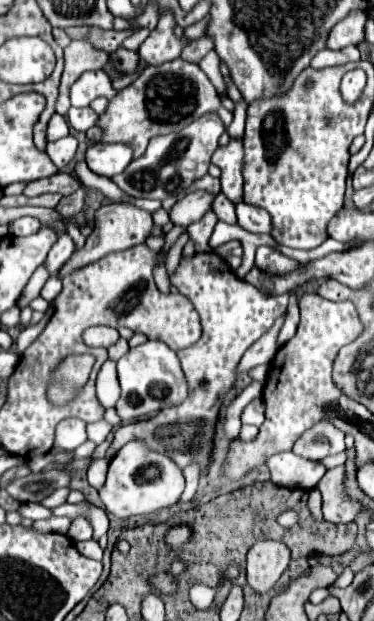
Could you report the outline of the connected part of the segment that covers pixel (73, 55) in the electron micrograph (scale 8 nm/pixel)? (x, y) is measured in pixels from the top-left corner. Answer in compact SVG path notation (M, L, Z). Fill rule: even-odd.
M72 40L66 48L64 48L64 74L62 74L62 84L60 84L60 96L58 96L58 104L56 104L56 112L66 116L66 112L70 110L70 98L68 98L68 90L74 84L74 80L78 80L78 76L86 70L102 70L104 64L104 52L94 50L94 46L90 46L90 42L82 42L82 40Z

